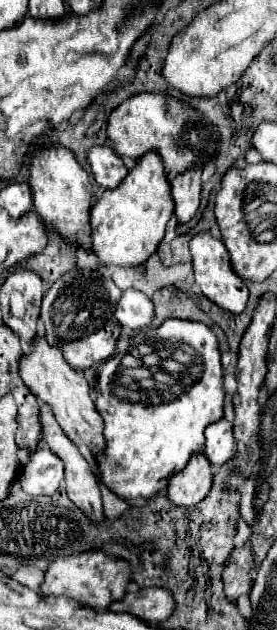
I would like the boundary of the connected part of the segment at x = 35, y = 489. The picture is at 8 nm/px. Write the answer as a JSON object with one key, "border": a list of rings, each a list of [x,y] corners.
{"border":[[[43,447],[37,453],[33,453],[19,475],[19,483],[29,495],[53,495],[61,487],[61,481],[61,459],[49,447]]]}

